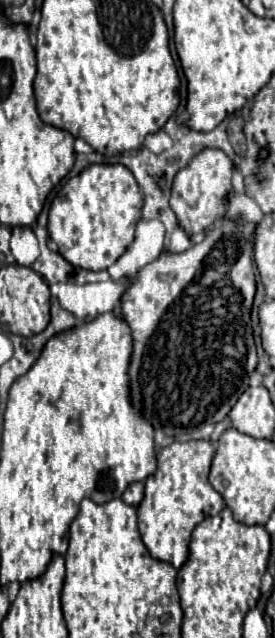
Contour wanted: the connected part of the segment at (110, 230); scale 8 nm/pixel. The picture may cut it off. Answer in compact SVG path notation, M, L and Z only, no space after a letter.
M93 164L85 168L79 176L71 178L61 192L55 196L51 210L49 210L49 236L57 244L61 256L69 260L71 264L77 264L77 268L93 268L97 270L107 270L111 264L115 264L129 244L135 238L135 228L137 222L141 220L141 190L137 188L135 176L121 164Z

